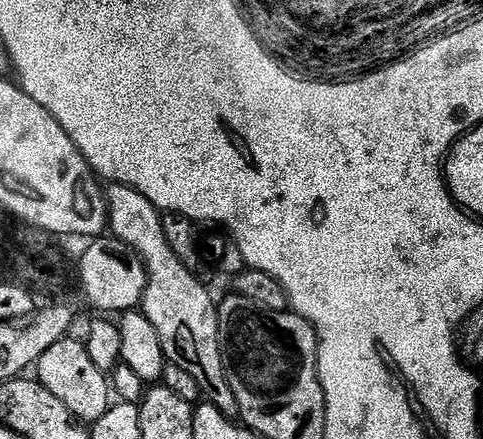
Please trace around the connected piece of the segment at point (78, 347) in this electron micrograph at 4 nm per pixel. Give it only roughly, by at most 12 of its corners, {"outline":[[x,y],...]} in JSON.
{"outline":[[81,339],[56,342],[40,381],[77,420],[110,409],[112,384]]}

